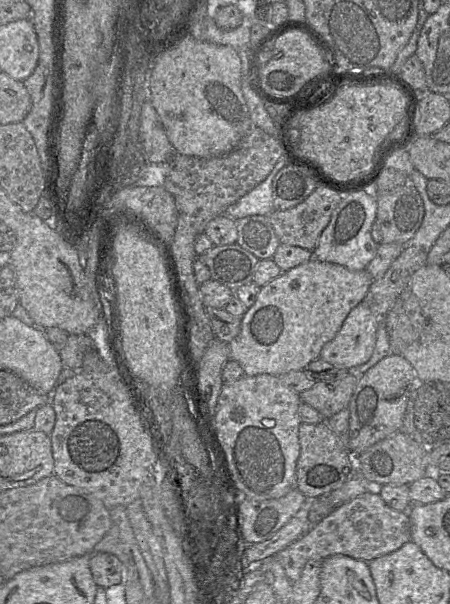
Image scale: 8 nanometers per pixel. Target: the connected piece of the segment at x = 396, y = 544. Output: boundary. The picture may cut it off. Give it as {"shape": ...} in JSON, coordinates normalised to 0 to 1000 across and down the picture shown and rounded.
{"shape":[[[827,810],[740,843],[682,882],[611,921],[627,934],[640,959],[653,965],[667,957],[687,927],[720,927],[740,919],[769,919],[820,932],[880,912],[909,896],[913,884],[907,849],[867,841],[838,810]]]}

